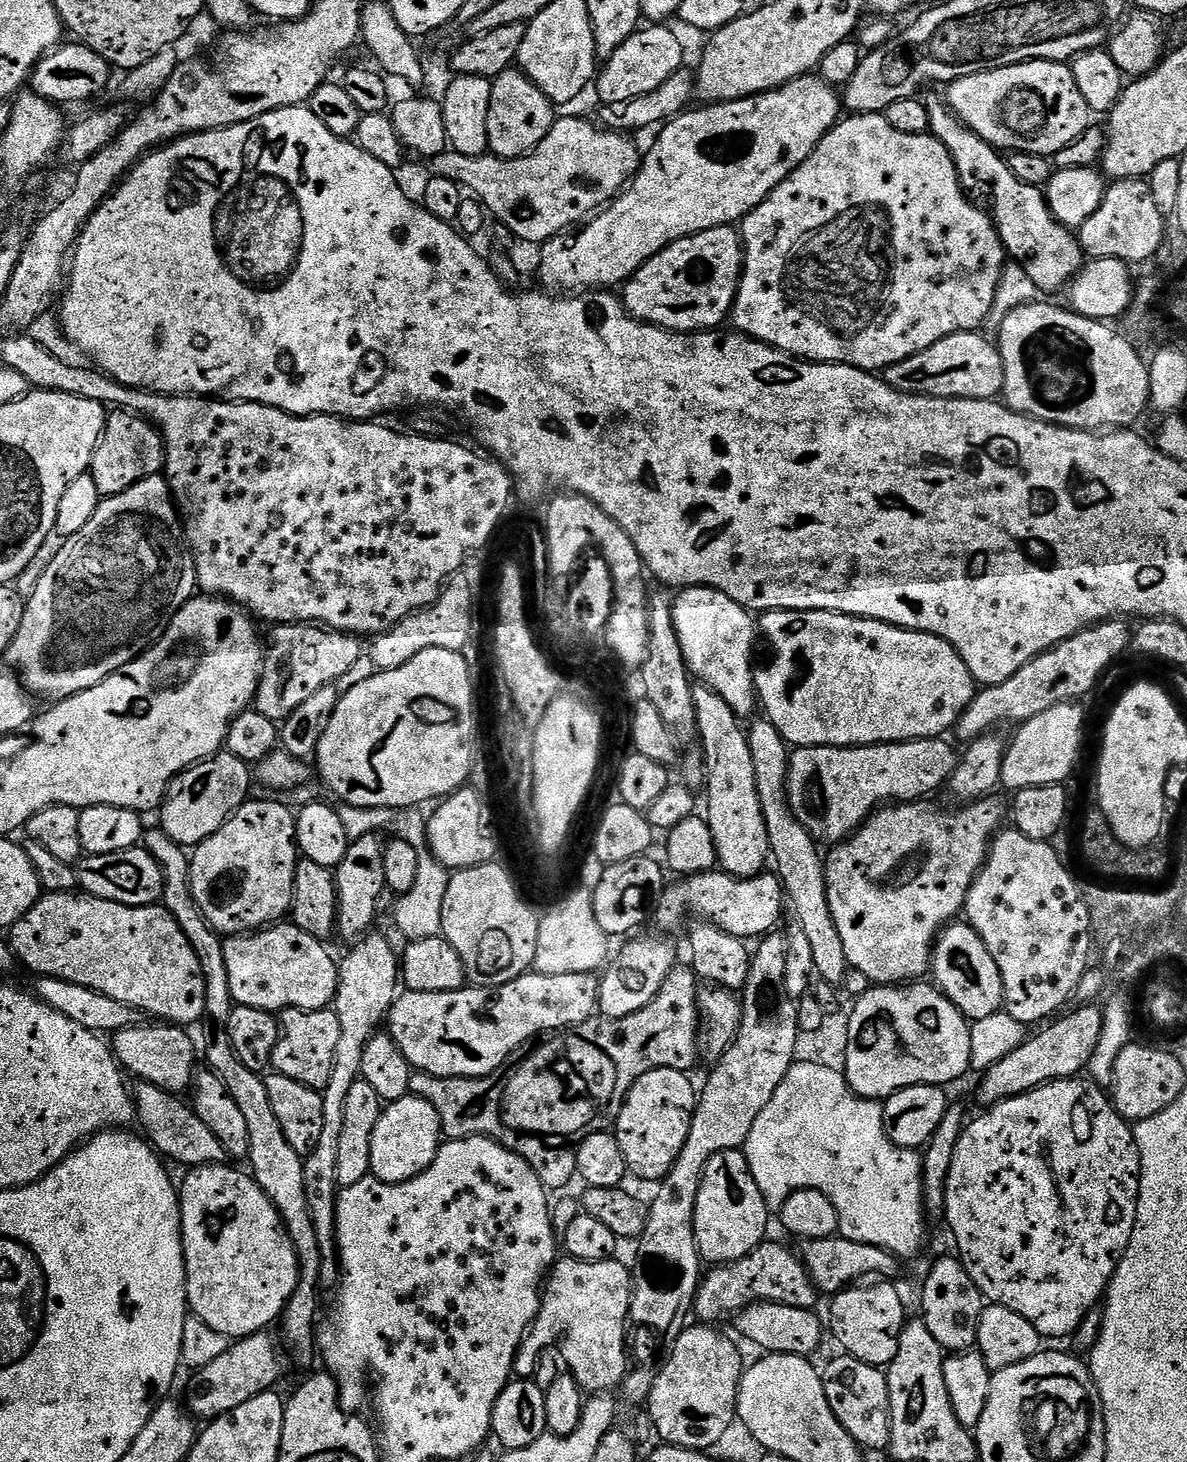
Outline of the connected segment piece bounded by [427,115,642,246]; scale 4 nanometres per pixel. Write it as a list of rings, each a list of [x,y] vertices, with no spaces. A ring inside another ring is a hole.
[[[561,115],[552,123],[550,134],[546,134],[536,149],[527,152],[525,156],[504,160],[491,154],[467,156],[449,150],[431,157],[427,161],[427,171],[434,176],[450,178],[450,182],[459,184],[461,189],[471,193],[491,215],[493,212],[497,216],[500,224],[510,228],[517,241],[529,240],[535,246],[540,246],[553,236],[567,233],[571,224],[579,225],[597,210],[611,204],[640,168],[642,152],[641,149],[636,149],[631,135],[593,124],[588,120],[579,120],[576,116]]]

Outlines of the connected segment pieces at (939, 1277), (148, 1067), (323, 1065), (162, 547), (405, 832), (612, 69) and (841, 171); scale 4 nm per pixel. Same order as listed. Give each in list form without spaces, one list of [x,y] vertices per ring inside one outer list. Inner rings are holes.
[[[955,1255],[944,1256],[928,1272],[924,1280],[924,1301],[920,1308],[925,1326],[943,1346],[945,1353],[955,1354],[976,1348],[978,1322],[986,1307],[984,1295],[978,1290],[974,1278],[966,1274],[964,1263]]]
[[[141,1022],[111,1037],[110,1047],[121,1069],[140,1076],[141,1081],[157,1084],[168,1092],[184,1094],[194,1080],[196,1065],[196,1044],[187,1036],[185,1029],[167,1022]]]
[[[286,1008],[279,1013],[280,1037],[278,1046],[274,1048],[271,1067],[281,1072],[286,1078],[294,1078],[294,1082],[302,1082],[306,1086],[323,1090],[330,1082],[330,1074],[334,1070],[334,1054],[338,1050],[338,1018],[335,1011],[302,1010]]]
[[[163,475],[151,476],[130,486],[130,490],[122,490],[122,494],[101,499],[98,510],[94,510],[94,518],[90,518],[90,522],[86,522],[86,527],[78,530],[78,534],[67,537],[61,544],[64,545],[57,550],[56,557],[45,566],[44,573],[37,578],[32,593],[27,593],[22,614],[22,626],[18,626],[18,634],[14,634],[14,642],[10,642],[6,653],[9,664],[7,667],[13,673],[22,674],[23,683],[30,686],[31,695],[36,698],[41,696],[42,699],[48,700],[44,702],[64,700],[82,690],[90,690],[90,686],[98,686],[98,682],[102,682],[106,678],[110,678],[110,674],[122,670],[122,666],[126,666],[131,660],[141,656],[144,650],[160,637],[160,633],[172,621],[176,611],[198,592],[196,560],[188,546],[180,510],[172,498],[172,492],[168,489],[168,481]]]
[[[408,810],[403,813],[400,821],[394,825],[398,830],[399,839],[405,840],[411,846],[417,848],[420,853],[418,858],[418,872],[414,886],[410,892],[401,895],[396,901],[396,920],[394,926],[402,930],[402,934],[408,941],[421,940],[422,938],[434,938],[442,933],[442,902],[446,902],[446,890],[450,879],[449,869],[445,868],[428,847],[428,826],[425,813],[420,810]]]
[[[644,26],[603,61],[594,81],[594,92],[596,88],[600,104],[630,102],[630,98],[642,98],[642,94],[658,90],[666,78],[684,67],[684,44],[668,26]]]
[[[871,112],[865,116],[857,116],[855,114],[845,115],[822,138],[822,142],[818,142],[818,146],[812,151],[810,158],[806,158],[806,162],[802,162],[802,166],[798,166],[798,170],[791,172],[749,216],[744,217],[742,221],[744,273],[740,276],[740,289],[738,290],[736,302],[732,305],[730,313],[731,323],[736,323],[733,324],[735,331],[743,332],[745,336],[751,339],[760,340],[762,343],[771,346],[771,348],[777,348],[791,356],[799,356],[801,360],[811,360],[821,364],[849,364],[855,368],[861,368],[863,372],[871,372],[873,374],[894,366],[898,362],[902,362],[906,358],[910,358],[930,346],[934,346],[934,342],[938,342],[950,334],[977,331],[981,327],[979,324],[982,322],[984,324],[989,319],[991,308],[994,306],[995,291],[998,290],[999,279],[1002,278],[1006,265],[1006,253],[1004,251],[1004,243],[1000,241],[1000,235],[996,233],[996,225],[992,223],[991,215],[985,209],[983,212],[982,209],[975,208],[967,199],[971,200],[960,186],[956,167],[946,150],[946,146],[942,146],[942,142],[937,140],[935,136],[931,134],[923,136],[919,136],[918,134],[902,134],[902,130],[894,130],[894,126],[890,126],[890,122],[886,122],[886,118],[879,112]]]

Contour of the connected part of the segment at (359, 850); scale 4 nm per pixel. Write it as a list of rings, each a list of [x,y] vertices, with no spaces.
[[[377,833],[364,835],[364,837],[351,841],[346,856],[335,869],[336,889],[339,894],[339,918],[337,920],[337,933],[348,943],[355,943],[373,929],[378,912],[378,900],[387,891],[384,868],[383,841],[380,842]]]

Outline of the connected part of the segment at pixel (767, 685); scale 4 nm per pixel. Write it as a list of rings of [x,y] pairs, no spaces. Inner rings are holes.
[[[765,612],[759,617],[758,628],[768,639],[772,652],[776,657],[757,671],[754,676],[756,695],[762,705],[763,715],[782,734],[789,746],[796,748],[862,748],[865,744],[900,744],[904,740],[930,740],[943,737],[944,732],[951,733],[960,715],[970,706],[978,691],[975,678],[970,674],[966,662],[942,638],[925,632],[912,632],[909,628],[896,628],[881,620],[867,620],[861,616],[847,616],[841,612]]]

